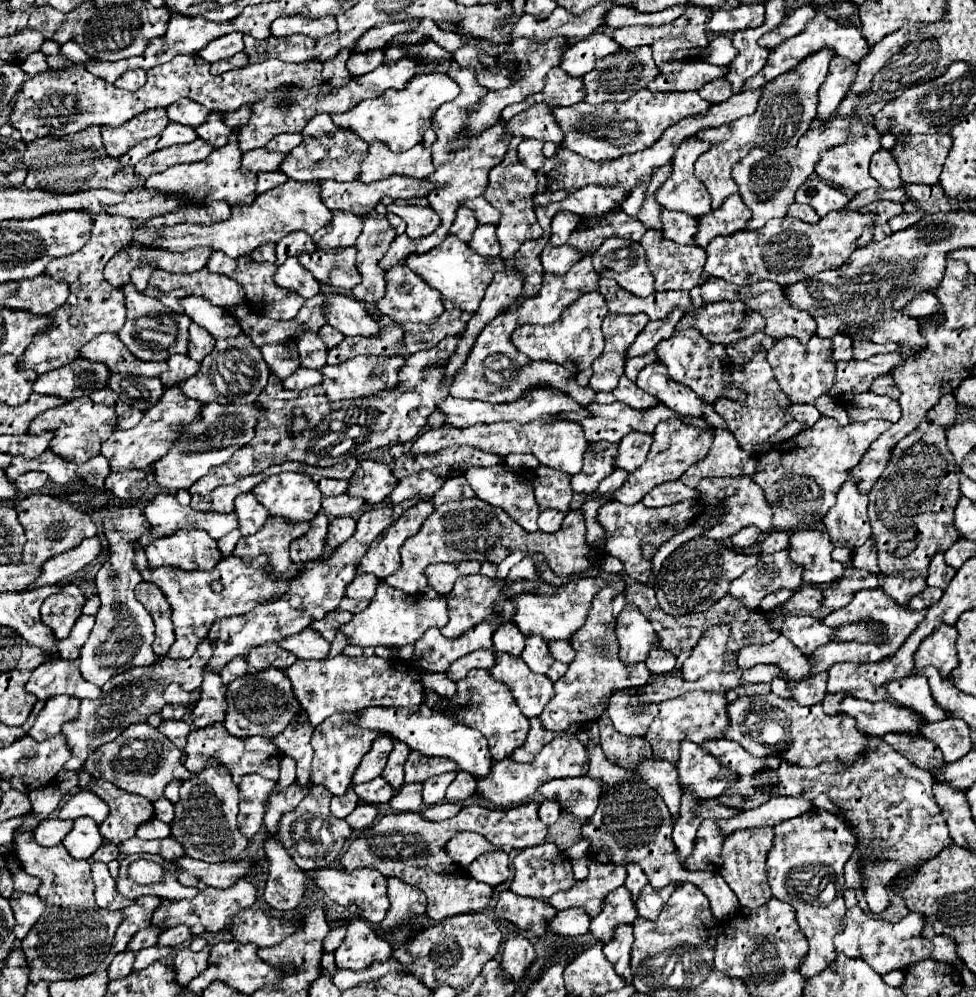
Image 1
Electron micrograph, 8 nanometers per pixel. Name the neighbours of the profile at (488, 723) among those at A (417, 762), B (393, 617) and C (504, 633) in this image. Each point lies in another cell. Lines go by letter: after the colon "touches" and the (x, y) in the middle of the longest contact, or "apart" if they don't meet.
A: apart
B: apart
C: apart

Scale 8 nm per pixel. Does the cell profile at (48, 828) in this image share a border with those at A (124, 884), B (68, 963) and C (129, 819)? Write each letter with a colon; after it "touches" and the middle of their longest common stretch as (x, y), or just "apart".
A: apart
B: touches (41, 844)
C: apart

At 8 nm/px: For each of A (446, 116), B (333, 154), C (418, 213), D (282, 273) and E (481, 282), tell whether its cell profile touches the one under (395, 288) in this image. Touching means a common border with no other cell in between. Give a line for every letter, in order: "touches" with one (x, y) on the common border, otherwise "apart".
A: touches (394, 264)
B: apart
C: apart
D: apart
E: touches (427, 283)

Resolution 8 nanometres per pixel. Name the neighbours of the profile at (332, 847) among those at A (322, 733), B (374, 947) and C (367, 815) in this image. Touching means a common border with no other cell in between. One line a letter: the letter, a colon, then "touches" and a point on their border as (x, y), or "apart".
A: touches (325, 787)
B: apart
C: touches (348, 823)

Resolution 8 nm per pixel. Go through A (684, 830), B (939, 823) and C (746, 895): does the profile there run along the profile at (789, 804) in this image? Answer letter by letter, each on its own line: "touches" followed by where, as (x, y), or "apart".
A: touches (728, 817)
B: touches (776, 797)
C: touches (750, 827)

